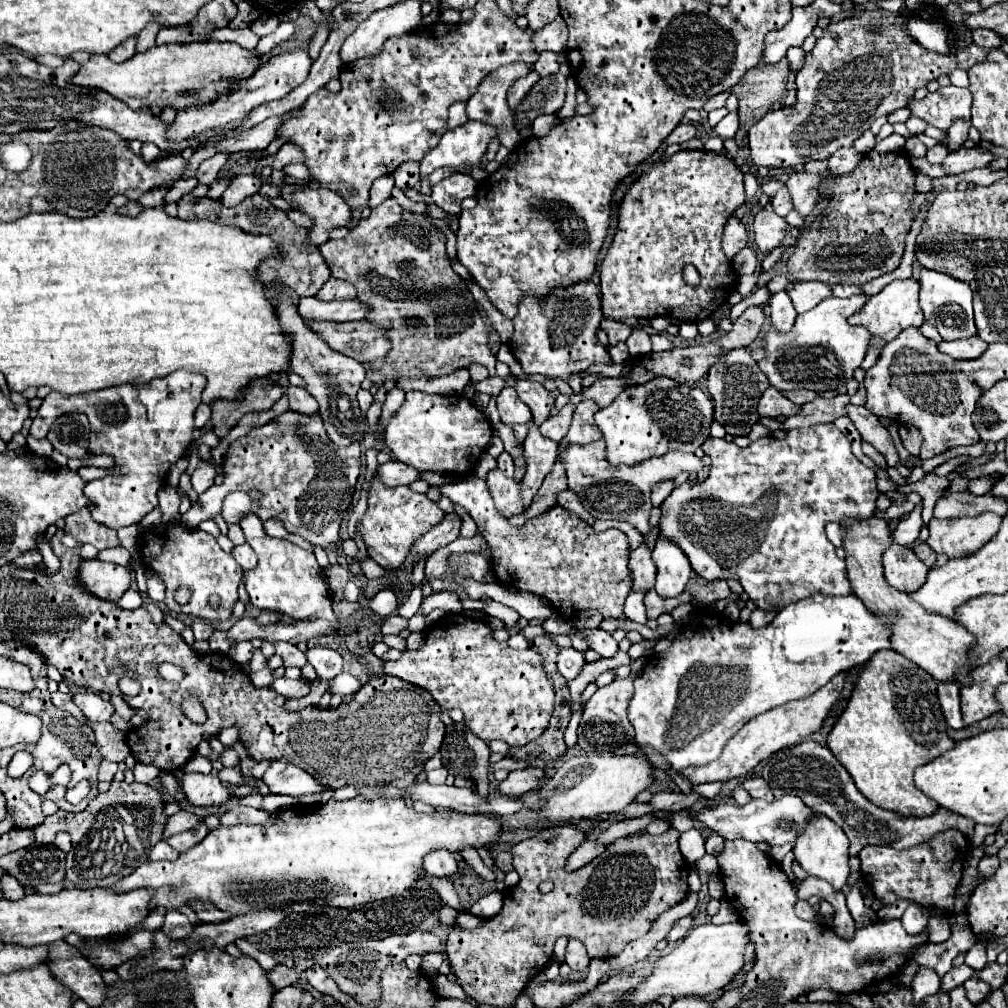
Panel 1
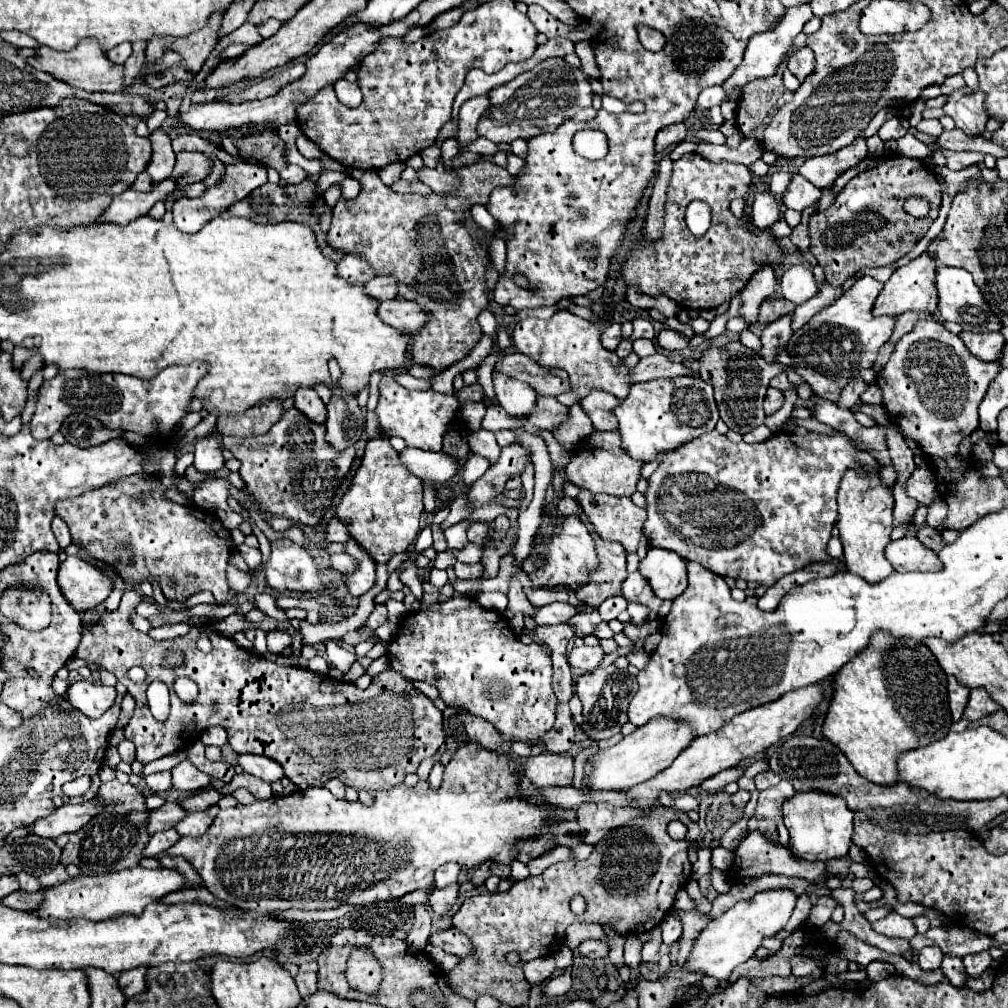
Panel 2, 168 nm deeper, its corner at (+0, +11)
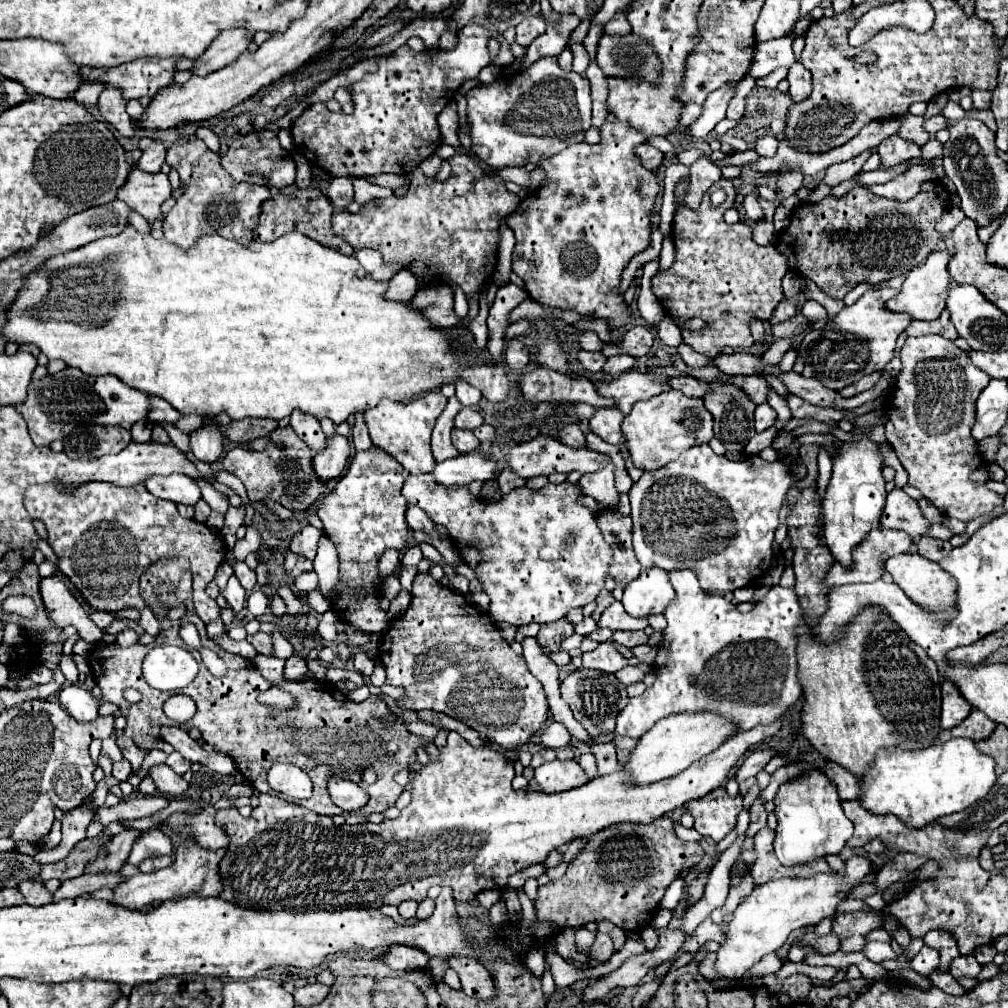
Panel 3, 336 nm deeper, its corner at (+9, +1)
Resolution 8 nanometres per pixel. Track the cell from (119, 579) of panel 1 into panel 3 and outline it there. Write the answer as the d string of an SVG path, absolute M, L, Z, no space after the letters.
M60 575L44 577L40 587L46 611L58 623L58 627L74 625L78 629L78 635L88 643L98 643L102 639L102 631L92 623L88 617L86 607L80 605L80 601L68 591Z

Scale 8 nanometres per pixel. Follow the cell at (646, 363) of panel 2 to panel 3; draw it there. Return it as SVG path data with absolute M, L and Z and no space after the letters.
M690 375L672 377L672 379L668 379L668 385L670 385L672 389L682 391L682 393L688 395L688 397L702 397L702 395L706 395L706 391L708 391L708 383L698 381L698 379L694 379L694 377L690 377Z

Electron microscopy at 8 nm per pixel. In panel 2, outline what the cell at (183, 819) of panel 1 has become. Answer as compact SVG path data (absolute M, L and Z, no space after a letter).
M165 803L159 809L151 811L149 819L147 819L147 831L151 835L155 835L157 831L165 831L175 827L177 821L183 819L183 813L187 813L185 809L181 809L177 803Z

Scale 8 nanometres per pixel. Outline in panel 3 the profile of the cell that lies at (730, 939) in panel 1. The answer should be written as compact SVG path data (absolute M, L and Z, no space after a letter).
M854 855L846 861L844 871L834 873L818 873L810 879L776 879L764 885L754 887L754 891L740 903L734 911L730 923L720 923L718 929L724 933L724 941L716 951L714 969L722 977L738 979L742 977L754 963L758 963L764 955L774 953L778 947L784 945L788 935L794 929L806 925L818 925L822 919L834 915L836 905L844 899L844 895L860 885L862 877L872 871L870 861L862 855Z

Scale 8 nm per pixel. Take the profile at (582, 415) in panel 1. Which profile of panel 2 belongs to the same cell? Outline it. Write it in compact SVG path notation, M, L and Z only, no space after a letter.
M593 389L581 401L583 411L587 411L595 429L599 429L599 431L615 431L617 429L619 423L615 421L615 415L613 415L615 405L619 405L619 399L615 395L605 393L605 391L597 391L597 389Z

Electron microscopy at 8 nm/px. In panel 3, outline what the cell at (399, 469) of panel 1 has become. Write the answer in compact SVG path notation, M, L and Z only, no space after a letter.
M472 453L436 463L430 475L436 479L436 483L452 487L452 485L468 485L470 481L476 479L480 481L494 479L496 471L498 463L492 457L484 457L482 453Z

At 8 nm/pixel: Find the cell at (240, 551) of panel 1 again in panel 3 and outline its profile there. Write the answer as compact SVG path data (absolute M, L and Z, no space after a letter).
M238 559L232 561L232 567L234 567L234 575L238 577L240 585L242 585L246 591L252 591L254 585L256 585L256 573L254 573L244 561L238 561Z

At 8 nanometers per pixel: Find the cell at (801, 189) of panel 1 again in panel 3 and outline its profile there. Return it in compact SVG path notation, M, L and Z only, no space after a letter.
M864 151L862 155L858 155L858 157L850 159L850 161L846 161L846 163L838 163L838 165L828 167L828 169L826 169L826 175L824 175L824 179L822 179L822 183L826 183L826 185L838 185L838 183L850 179L854 173L862 171L862 165L864 165L866 159L870 157L870 153L872 153L872 151Z

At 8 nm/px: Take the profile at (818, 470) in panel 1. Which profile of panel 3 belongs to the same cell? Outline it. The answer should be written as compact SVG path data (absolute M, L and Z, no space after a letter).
M696 445L658 471L642 473L640 481L634 483L628 493L634 521L632 545L642 569L690 569L696 573L700 587L714 595L724 595L762 579L772 569L772 541L780 523L780 505L790 487L796 483L798 479L786 461L776 459L770 463L758 455L742 461L730 461L726 455L712 453L710 445Z

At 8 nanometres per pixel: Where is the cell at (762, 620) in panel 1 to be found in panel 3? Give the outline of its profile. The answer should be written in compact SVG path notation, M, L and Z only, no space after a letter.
M880 527L878 531L870 531L866 539L853 551L854 571L846 571L838 563L834 563L824 577L826 587L844 585L844 583L872 583L882 575L884 559L906 553L912 541L902 531L886 531Z

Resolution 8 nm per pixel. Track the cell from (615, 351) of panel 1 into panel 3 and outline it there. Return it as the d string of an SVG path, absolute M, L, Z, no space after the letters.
M614 355L614 357L608 357L608 361L606 361L606 365L604 365L604 373L610 373L610 375L620 375L620 373L624 373L624 371L630 371L632 367L634 367L634 357L630 357L630 355Z

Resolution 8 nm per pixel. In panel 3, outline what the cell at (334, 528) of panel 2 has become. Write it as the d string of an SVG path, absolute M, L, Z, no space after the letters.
M306 525L302 531L298 531L294 535L294 539L290 543L290 551L298 553L298 555L302 555L306 559L314 559L320 539L322 539L322 529Z

